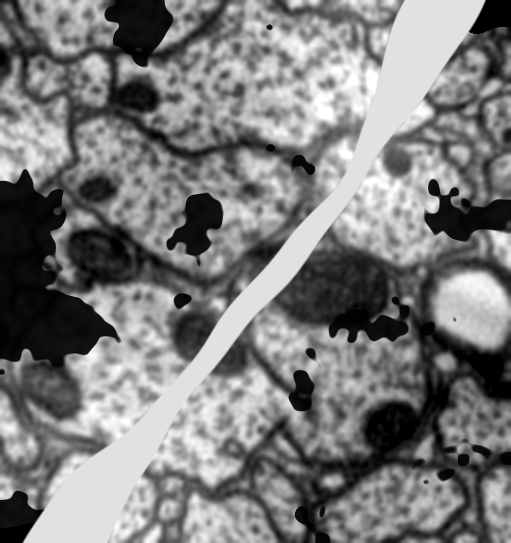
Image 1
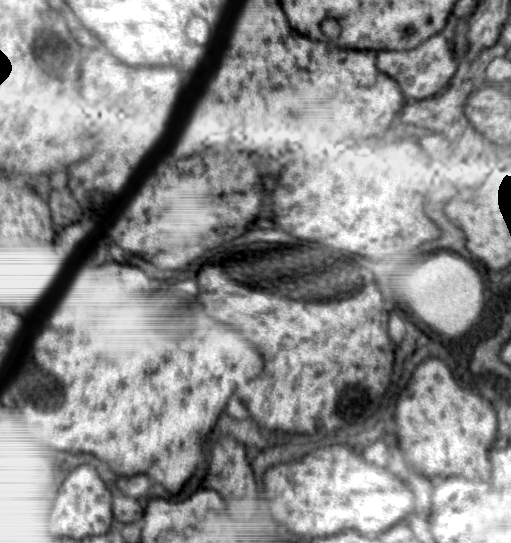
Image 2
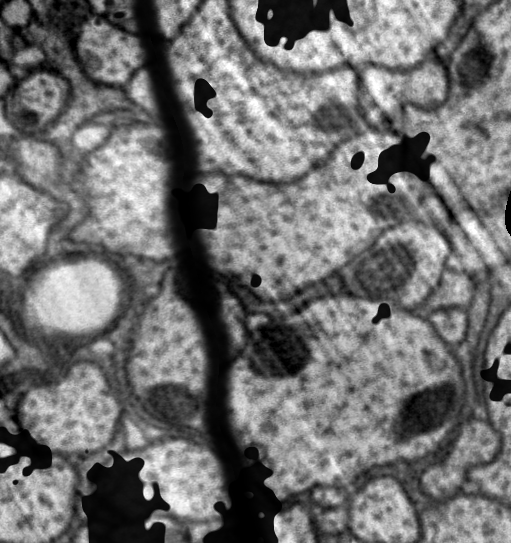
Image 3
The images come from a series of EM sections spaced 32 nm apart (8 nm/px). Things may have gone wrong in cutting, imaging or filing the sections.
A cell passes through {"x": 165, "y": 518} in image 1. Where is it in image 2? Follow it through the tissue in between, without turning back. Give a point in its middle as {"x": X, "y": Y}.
{"x": 124, "y": 509}

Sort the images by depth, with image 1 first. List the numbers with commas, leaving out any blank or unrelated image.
1, 3, 2

